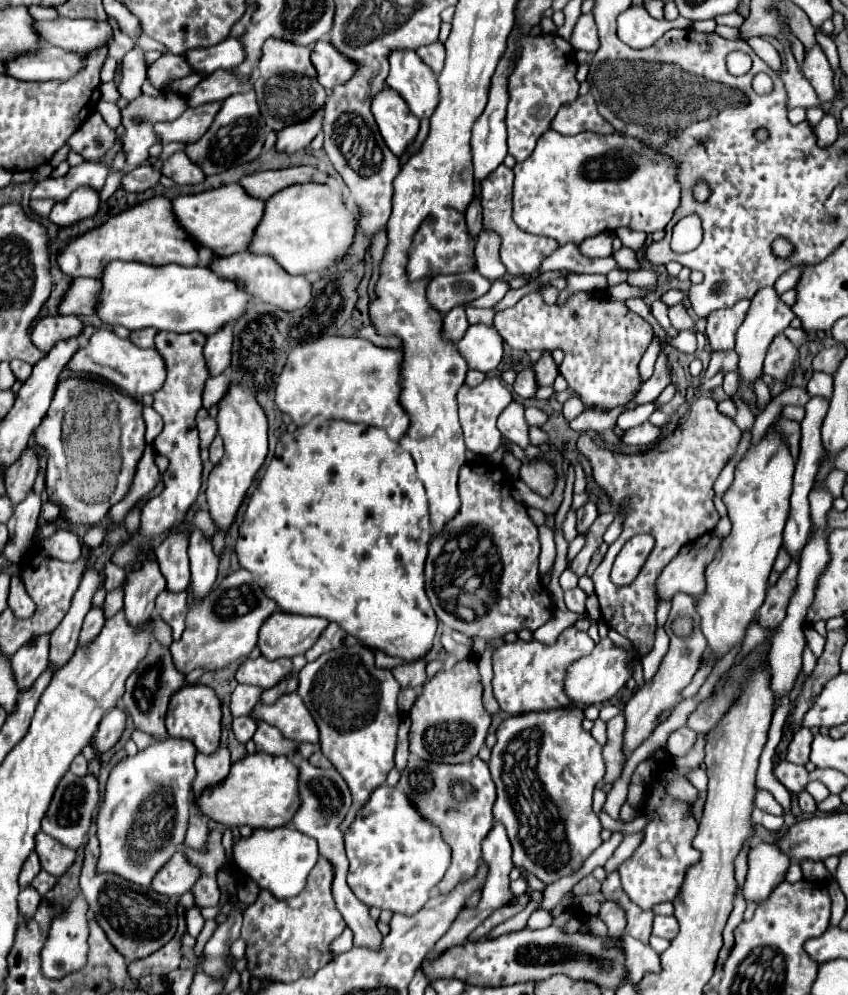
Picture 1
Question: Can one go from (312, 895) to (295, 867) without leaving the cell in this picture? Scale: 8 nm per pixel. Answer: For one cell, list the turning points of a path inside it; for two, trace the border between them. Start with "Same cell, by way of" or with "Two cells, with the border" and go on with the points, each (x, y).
Two cells, with the border (261, 889), (271, 891), (280, 901), (298, 895), (300, 891), (304, 890), (308, 875), (321, 856)

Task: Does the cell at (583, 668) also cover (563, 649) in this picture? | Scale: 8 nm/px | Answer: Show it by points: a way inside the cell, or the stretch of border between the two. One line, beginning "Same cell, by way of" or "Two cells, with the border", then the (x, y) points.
Two cells, with the border (571, 705), (570, 699), (564, 693), (563, 686), (568, 667), (575, 660), (584, 658), (584, 655), (589, 655), (594, 650), (595, 643)

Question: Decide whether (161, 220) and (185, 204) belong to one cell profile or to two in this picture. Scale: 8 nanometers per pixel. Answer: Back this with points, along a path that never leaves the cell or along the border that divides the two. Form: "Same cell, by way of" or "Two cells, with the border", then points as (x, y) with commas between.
Two cells, with the border (171, 200), (172, 213), (175, 215), (179, 226), (182, 226), (183, 230), (187, 231), (187, 236), (199, 244), (199, 246), (204, 246), (214, 251)

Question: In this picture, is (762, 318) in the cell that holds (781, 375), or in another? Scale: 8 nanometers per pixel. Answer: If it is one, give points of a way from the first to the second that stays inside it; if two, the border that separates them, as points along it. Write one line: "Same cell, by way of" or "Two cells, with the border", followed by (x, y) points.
Two cells, with the border (763, 373), (763, 364), (770, 343), (772, 343), (776, 335), (779, 335), (780, 333), (784, 332)

